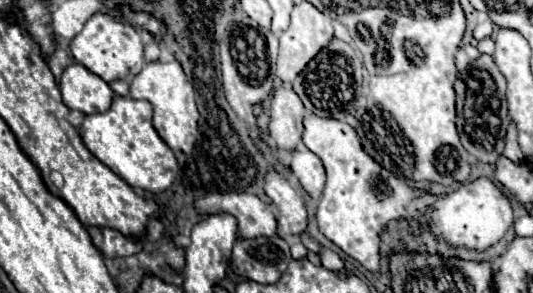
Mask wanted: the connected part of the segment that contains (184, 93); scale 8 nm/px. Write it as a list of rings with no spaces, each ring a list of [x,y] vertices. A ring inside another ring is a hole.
[[[178,61],[146,63],[146,67],[134,77],[134,81],[130,85],[130,97],[132,99],[146,99],[152,103],[152,107],[154,107],[154,129],[158,131],[158,135],[164,139],[164,143],[172,151],[190,153],[194,149],[200,113],[196,109],[194,87],[186,79]]]

